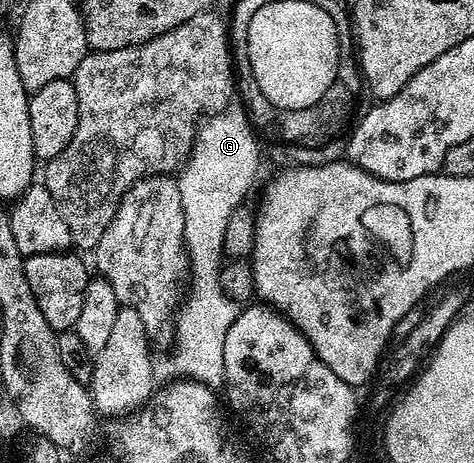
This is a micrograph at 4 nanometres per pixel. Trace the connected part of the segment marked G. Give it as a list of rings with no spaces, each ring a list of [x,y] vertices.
[[[230,105],[210,114],[198,126],[193,153],[176,176],[179,197],[183,197],[183,233],[189,269],[188,294],[175,312],[171,340],[173,357],[169,363],[177,370],[178,376],[185,377],[187,372],[193,371],[190,380],[201,375],[198,383],[209,379],[207,385],[214,389],[225,382],[223,341],[227,338],[227,329],[231,329],[231,324],[237,320],[239,310],[238,300],[232,299],[221,288],[227,217],[231,217],[240,203],[246,202],[245,194],[257,179],[257,170],[261,167],[261,147],[257,139],[258,132],[254,131],[244,107]]]

